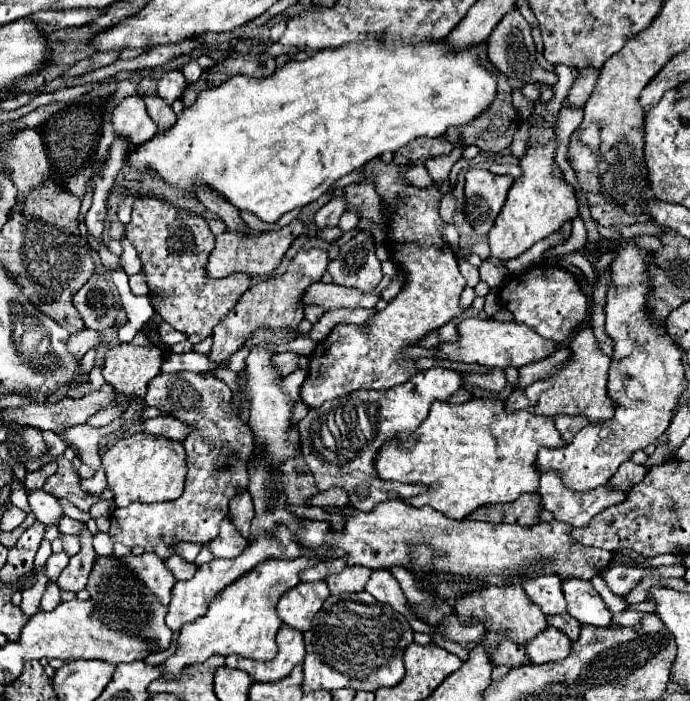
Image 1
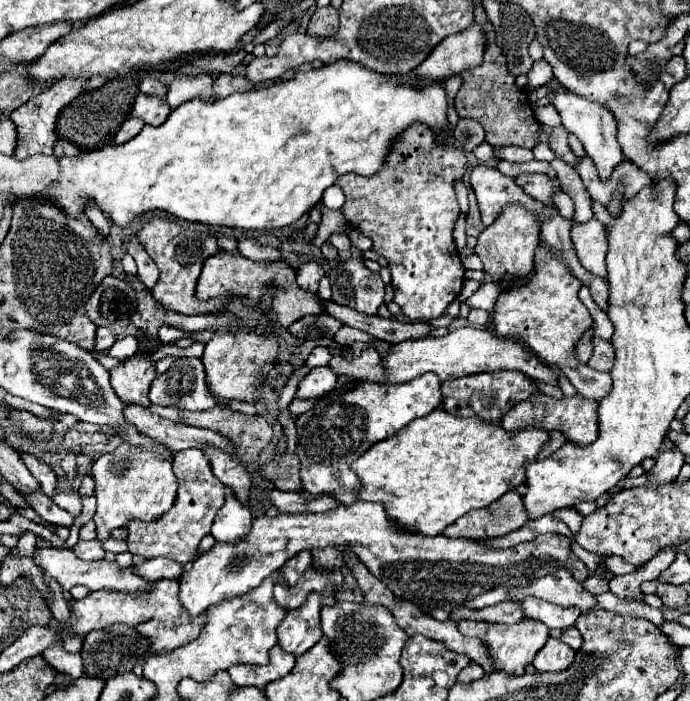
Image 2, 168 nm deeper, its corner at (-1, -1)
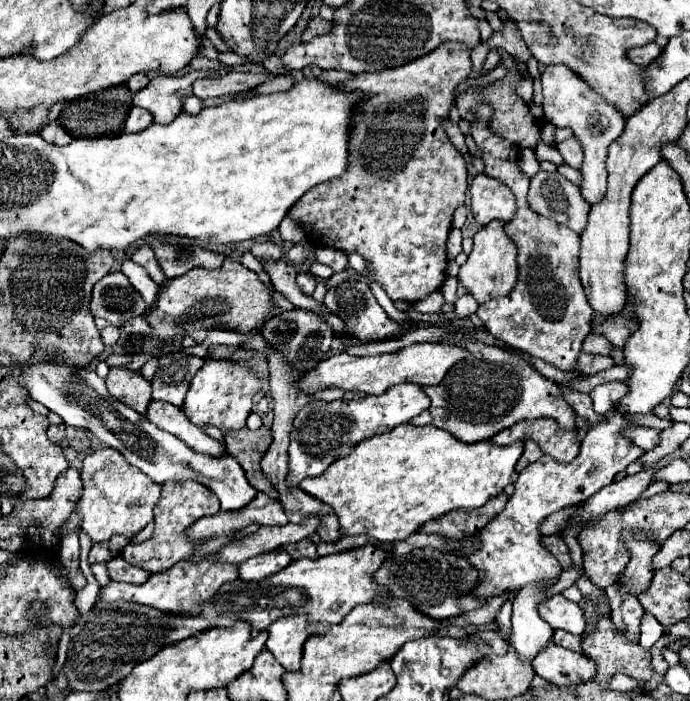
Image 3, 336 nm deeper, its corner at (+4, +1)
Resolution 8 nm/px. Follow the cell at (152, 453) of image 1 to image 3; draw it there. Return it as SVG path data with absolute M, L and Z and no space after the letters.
M104 447L92 455L86 455L80 475L84 493L76 505L76 513L82 519L80 527L92 537L92 543L108 541L116 533L132 537L154 519L154 507L160 501L162 483L152 481L134 465L128 465L128 461L124 461L116 449Z

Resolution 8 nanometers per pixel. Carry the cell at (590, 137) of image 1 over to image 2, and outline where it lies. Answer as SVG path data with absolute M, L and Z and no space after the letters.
M561 87L559 91L555 91L555 99L553 99L553 107L557 109L561 123L567 131L575 133L577 139L583 143L585 153L593 159L601 181L607 181L615 169L615 165L619 165L623 161L623 151L621 145L617 143L617 125L615 125L615 117L613 113L603 107L601 103L593 103L589 99L583 99L579 95L573 95L569 89Z

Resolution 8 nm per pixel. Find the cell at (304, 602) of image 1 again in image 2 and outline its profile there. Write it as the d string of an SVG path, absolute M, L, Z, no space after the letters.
M311 593L303 607L287 611L285 619L277 629L279 647L283 647L283 651L295 657L309 651L323 637L319 613L321 613L321 595L317 593Z

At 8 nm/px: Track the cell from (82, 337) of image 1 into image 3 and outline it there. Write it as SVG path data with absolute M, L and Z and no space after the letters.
M96 319L96 327L98 327L100 335L102 335L104 345L114 345L114 343L118 341L118 327L110 325L110 323L104 321L104 319Z

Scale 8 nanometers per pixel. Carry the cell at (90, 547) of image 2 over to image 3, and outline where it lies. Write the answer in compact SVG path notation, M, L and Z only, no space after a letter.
M96 543L90 549L88 561L90 563L102 563L102 561L108 561L110 557L112 557L112 553L108 553L108 543Z

